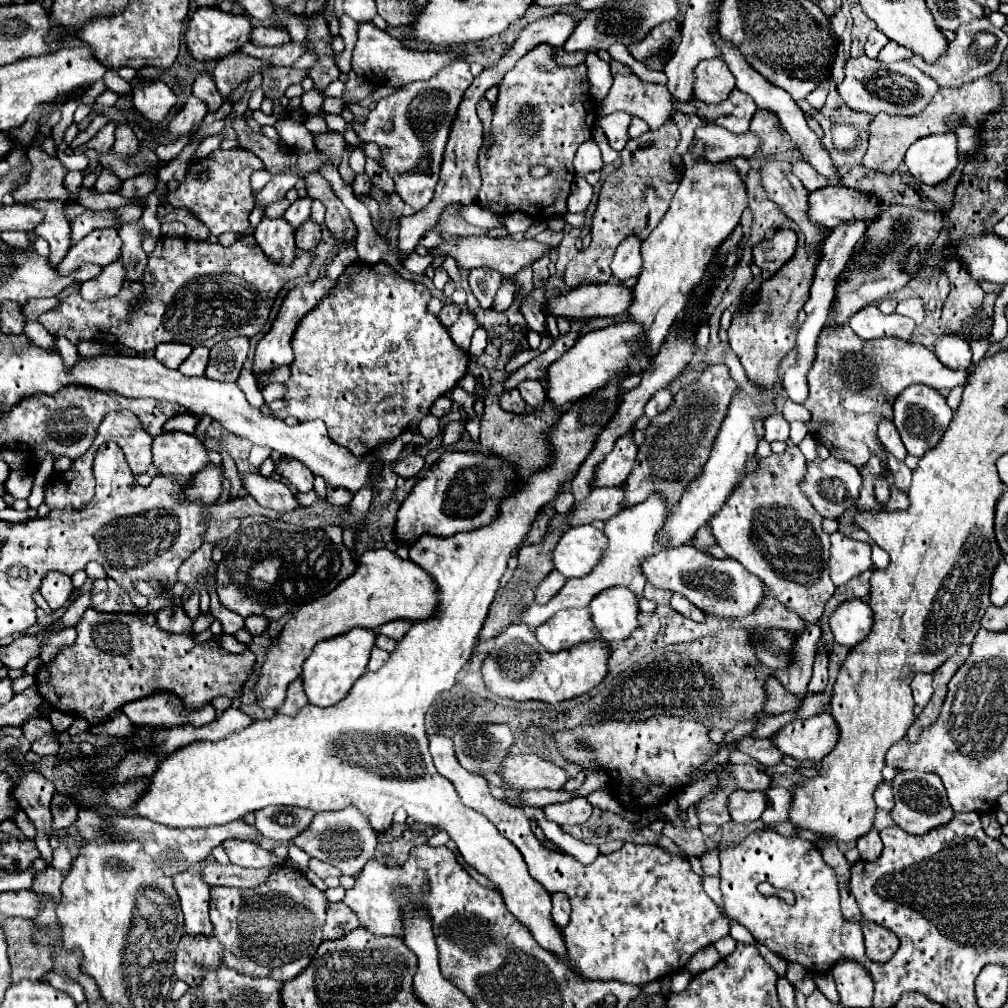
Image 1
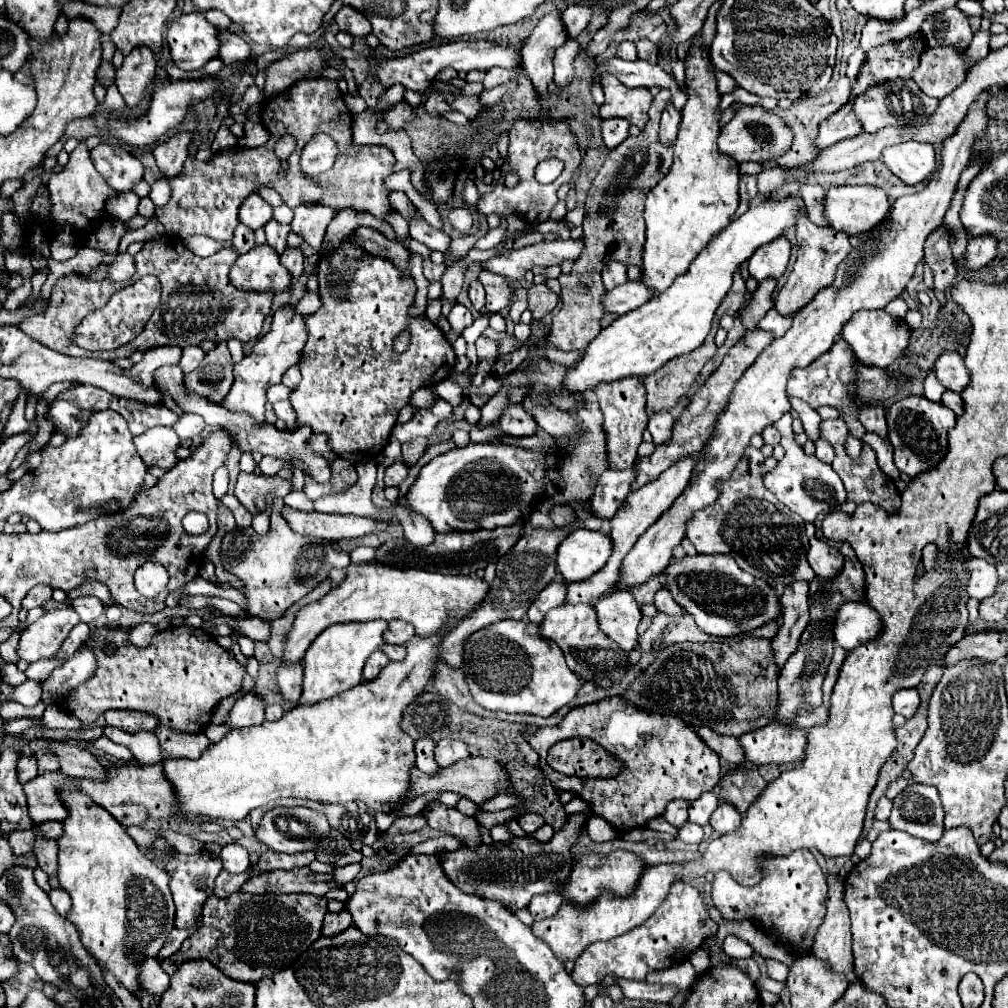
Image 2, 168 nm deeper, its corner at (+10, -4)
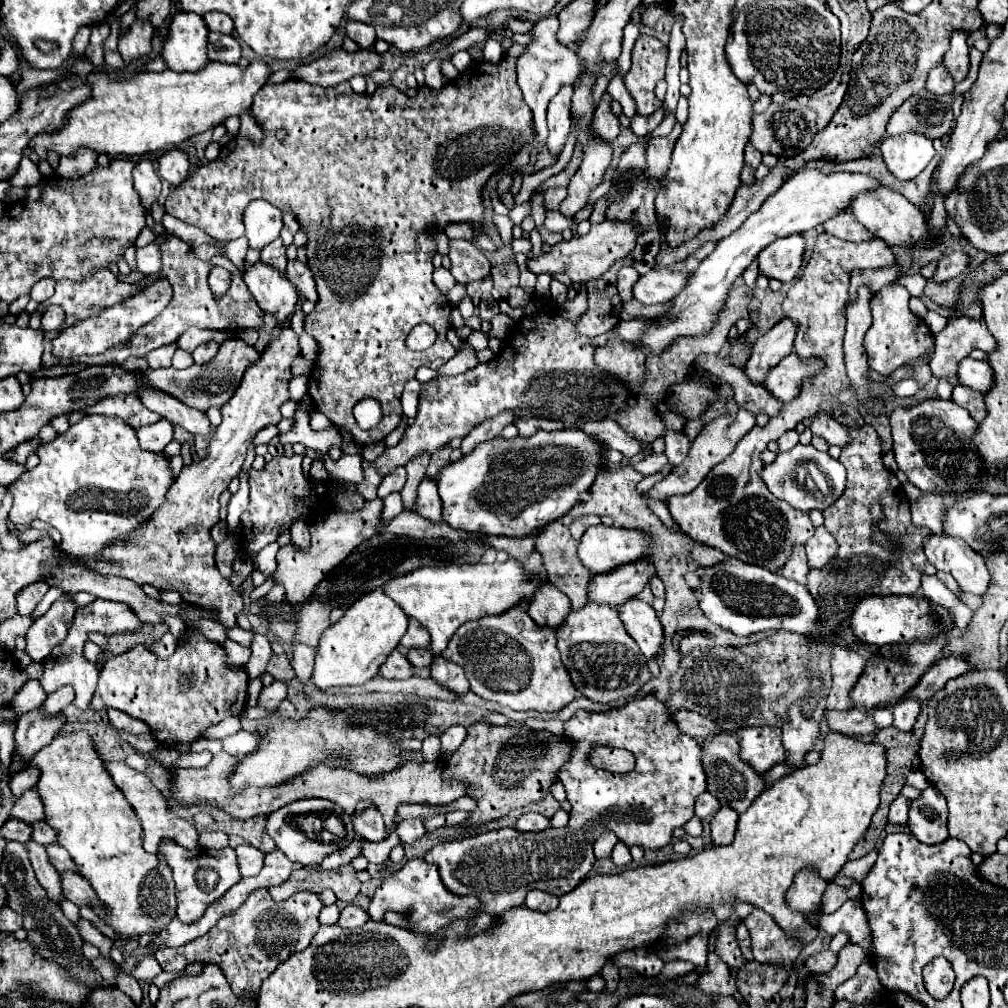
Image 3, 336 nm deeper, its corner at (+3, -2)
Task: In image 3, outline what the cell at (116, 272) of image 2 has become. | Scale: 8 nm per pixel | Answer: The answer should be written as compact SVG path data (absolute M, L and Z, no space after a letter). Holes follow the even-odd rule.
M147 244L143 248L137 248L135 268L137 268L137 272L143 272L143 274L157 274L159 272L161 260L159 260L157 244Z

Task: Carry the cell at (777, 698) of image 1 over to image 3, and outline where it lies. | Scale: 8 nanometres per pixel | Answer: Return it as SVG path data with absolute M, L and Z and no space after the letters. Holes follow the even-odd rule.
M857 708L849 710L849 712L829 712L825 710L823 720L827 722L829 730L835 732L843 732L843 734L855 734L855 736L867 736L875 730L873 718L867 712L861 712Z

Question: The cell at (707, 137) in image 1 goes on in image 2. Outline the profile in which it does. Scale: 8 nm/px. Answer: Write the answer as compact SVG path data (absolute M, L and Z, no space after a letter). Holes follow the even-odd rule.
M742 106L736 116L722 128L718 138L718 148L724 150L724 154L730 154L736 162L768 162L776 156L782 156L792 146L792 130L788 124L774 112L762 108L762 106Z

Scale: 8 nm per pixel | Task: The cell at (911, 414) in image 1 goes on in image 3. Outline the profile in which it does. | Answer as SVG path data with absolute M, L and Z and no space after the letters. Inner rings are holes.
M931 398L909 408L895 408L889 422L897 466L919 490L963 494L981 476L983 464L971 442L977 422L953 400Z

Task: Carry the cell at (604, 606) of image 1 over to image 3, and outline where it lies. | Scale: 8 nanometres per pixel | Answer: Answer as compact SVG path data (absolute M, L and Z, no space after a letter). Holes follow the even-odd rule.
M633 598L621 604L619 616L625 630L637 642L641 652L647 658L653 658L661 650L661 642L663 642L663 628L653 606L649 606L639 598Z

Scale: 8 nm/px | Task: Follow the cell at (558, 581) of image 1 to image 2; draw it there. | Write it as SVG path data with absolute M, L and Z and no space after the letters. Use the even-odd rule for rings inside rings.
M558 580L550 582L550 586L546 586L538 594L538 598L532 602L532 606L528 608L530 622L540 624L544 620L544 616L546 616L548 610L552 610L556 606L562 606L564 602L566 602L566 586L562 582L558 582Z

